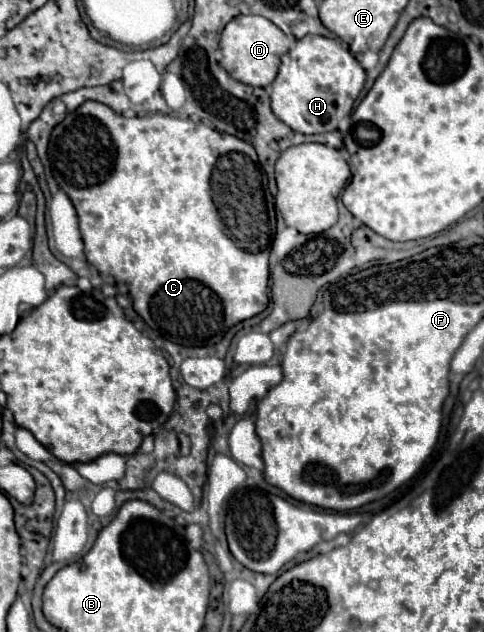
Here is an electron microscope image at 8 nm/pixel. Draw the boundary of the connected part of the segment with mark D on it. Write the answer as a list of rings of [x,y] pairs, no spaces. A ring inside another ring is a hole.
[[[236,16],[230,20],[220,38],[220,64],[226,72],[242,84],[266,88],[274,82],[280,66],[280,58],[290,50],[290,38],[264,16]]]

